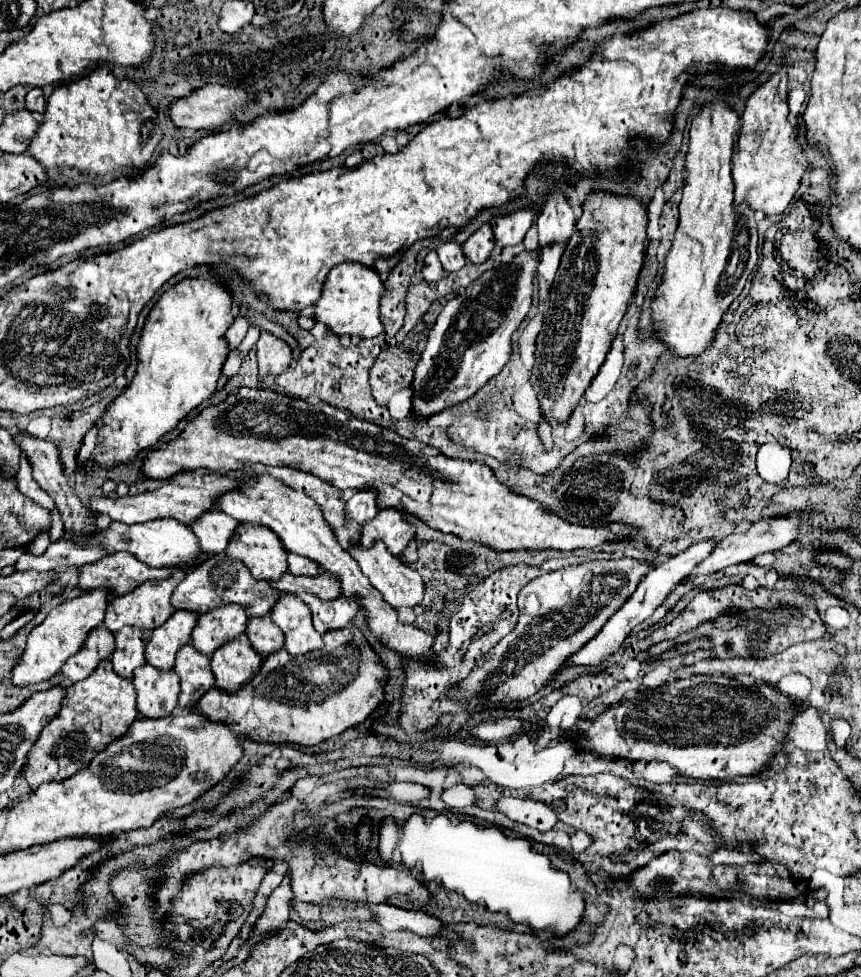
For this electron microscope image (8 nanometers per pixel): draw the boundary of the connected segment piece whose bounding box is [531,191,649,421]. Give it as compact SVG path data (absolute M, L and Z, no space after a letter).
M593 191L583 201L583 215L575 223L575 233L563 251L551 287L551 303L545 311L545 323L537 335L537 361L533 365L531 383L541 401L545 419L569 419L573 407L577 407L579 399L599 373L643 267L647 223L647 203L637 197Z

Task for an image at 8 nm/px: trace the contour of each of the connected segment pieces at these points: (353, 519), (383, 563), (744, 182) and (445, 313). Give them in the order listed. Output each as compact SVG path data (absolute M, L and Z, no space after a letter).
M369 487L355 491L355 495L345 503L345 523L349 531L349 541L359 541L359 527L365 521L373 519L377 513L377 491Z
M375 541L373 547L369 547L369 549L359 543L349 543L347 553L353 555L353 559L361 567L361 571L365 573L365 577L369 577L371 585L383 595L383 599L391 607L395 607L395 609L397 607L415 607L423 599L423 581L421 581L419 573L415 573L411 567L407 567L399 557L391 555L381 541Z
M779 65L779 71L773 73L767 83L757 87L747 99L737 139L739 149L731 159L737 205L747 201L755 211L763 211L765 215L783 213L797 193L803 173L811 169L805 149L799 143L799 131L789 123L787 81L787 67Z
M523 249L513 261L485 271L473 285L449 299L437 317L421 361L415 369L413 389L413 421L421 423L447 407L459 405L473 397L501 367L509 361L513 351L513 333L525 321L531 309L531 295L535 285L535 271L541 253Z

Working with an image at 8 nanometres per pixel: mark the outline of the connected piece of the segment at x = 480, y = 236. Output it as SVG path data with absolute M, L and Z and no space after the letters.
M483 223L479 231L475 231L465 243L463 243L463 253L471 263L483 263L489 259L491 251L495 247L495 235L489 223Z

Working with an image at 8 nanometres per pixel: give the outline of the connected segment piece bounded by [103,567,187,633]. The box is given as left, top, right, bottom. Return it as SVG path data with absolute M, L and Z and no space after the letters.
M173 569L173 575L169 579L161 579L161 581L145 581L141 583L135 591L121 595L121 597L113 597L107 613L105 613L105 627L111 633L117 633L121 627L131 625L131 627L141 627L141 629L155 629L159 625L163 625L171 615L173 615L173 605L171 605L171 595L175 591L175 587L179 585L179 581L187 575L185 569Z

